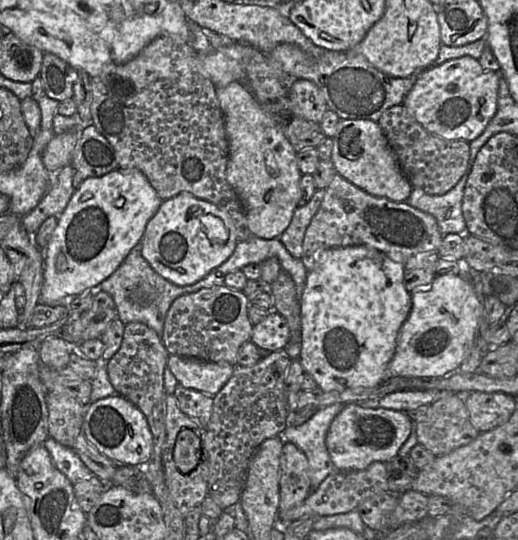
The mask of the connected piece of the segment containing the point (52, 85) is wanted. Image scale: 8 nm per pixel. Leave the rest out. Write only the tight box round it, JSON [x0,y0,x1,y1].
[39,52,77,102]

